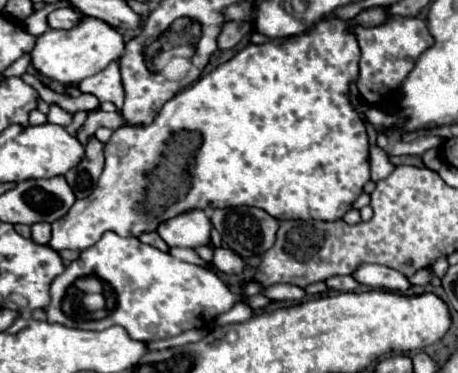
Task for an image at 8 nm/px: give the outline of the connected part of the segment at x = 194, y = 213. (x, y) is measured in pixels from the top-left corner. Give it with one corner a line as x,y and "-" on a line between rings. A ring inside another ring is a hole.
189,210
177,214
159,224
157,234
167,242
169,248
183,246
183,248
197,248
209,244
211,222
203,210

